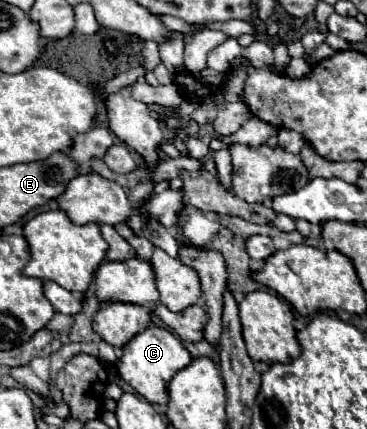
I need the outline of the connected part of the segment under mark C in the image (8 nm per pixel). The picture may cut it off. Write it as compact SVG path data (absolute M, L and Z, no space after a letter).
M150 326L144 332L136 334L124 348L120 358L120 376L148 402L152 404L168 404L168 382L170 378L186 368L192 362L190 352L184 348L182 340L176 338L170 330L160 326Z

